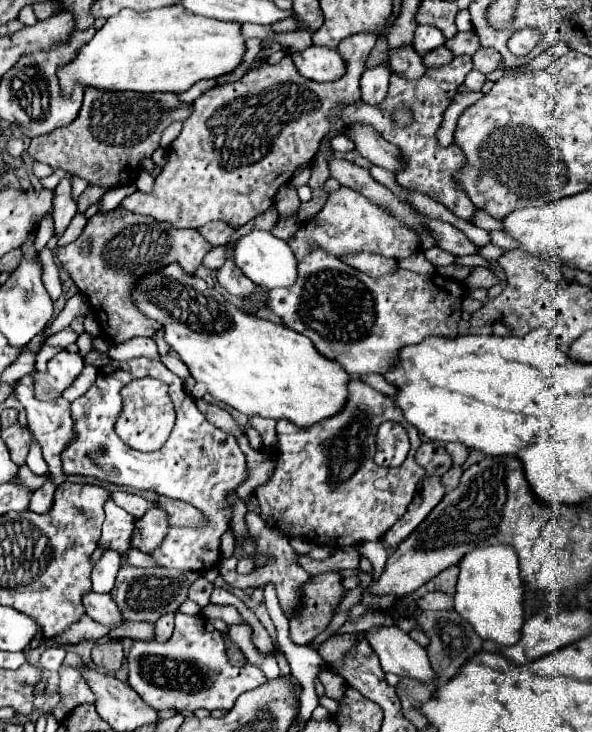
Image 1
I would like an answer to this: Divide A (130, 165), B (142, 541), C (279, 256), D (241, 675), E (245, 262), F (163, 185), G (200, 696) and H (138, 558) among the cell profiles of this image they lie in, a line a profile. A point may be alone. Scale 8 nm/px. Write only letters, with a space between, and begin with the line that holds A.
A
B
C E
D G
F
H

